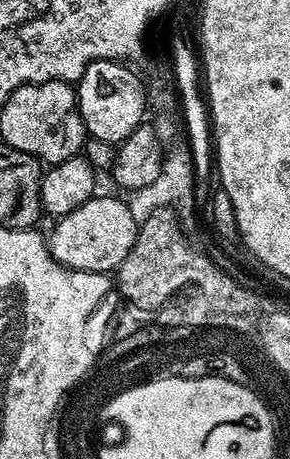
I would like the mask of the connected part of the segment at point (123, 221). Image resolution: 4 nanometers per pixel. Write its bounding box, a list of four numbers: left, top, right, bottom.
[48,194,140,273]

